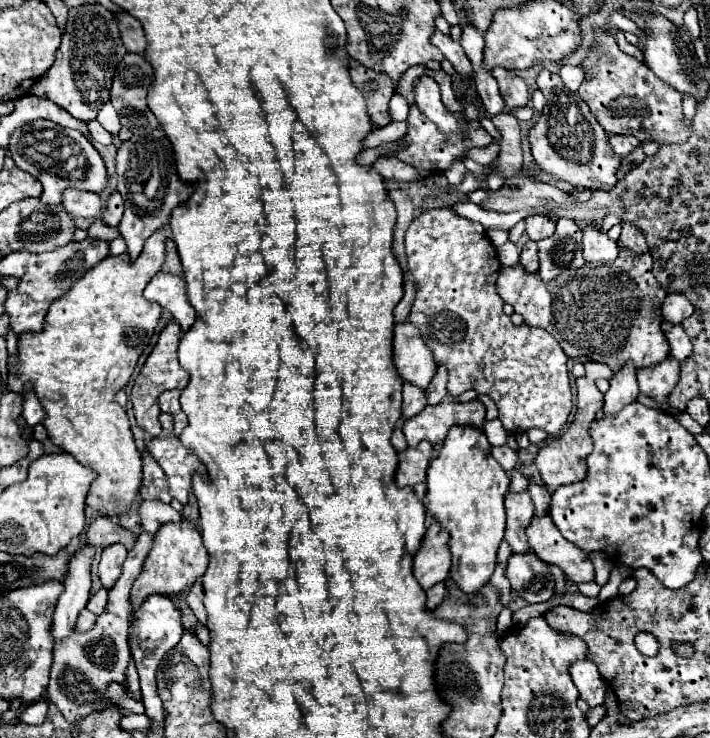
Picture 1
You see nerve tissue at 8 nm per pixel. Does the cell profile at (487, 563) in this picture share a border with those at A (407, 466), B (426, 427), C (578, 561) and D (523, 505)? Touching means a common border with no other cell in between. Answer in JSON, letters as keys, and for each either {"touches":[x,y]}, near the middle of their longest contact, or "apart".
{"A":{"touches":[427,469]},"B":{"touches":[462,426]},"C":"apart","D":{"touches":[505,514]}}

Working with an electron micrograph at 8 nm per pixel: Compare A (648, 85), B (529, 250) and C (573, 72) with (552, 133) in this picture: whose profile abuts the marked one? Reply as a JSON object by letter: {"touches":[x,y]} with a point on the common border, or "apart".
{"A":{"touches":[593,114]},"B":"apart","C":{"touches":[563,83]}}

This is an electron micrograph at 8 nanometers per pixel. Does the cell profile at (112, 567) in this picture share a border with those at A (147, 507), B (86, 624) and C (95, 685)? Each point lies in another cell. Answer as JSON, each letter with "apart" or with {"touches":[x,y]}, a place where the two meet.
{"A":"apart","B":"apart","C":{"touches":[120,572]}}

